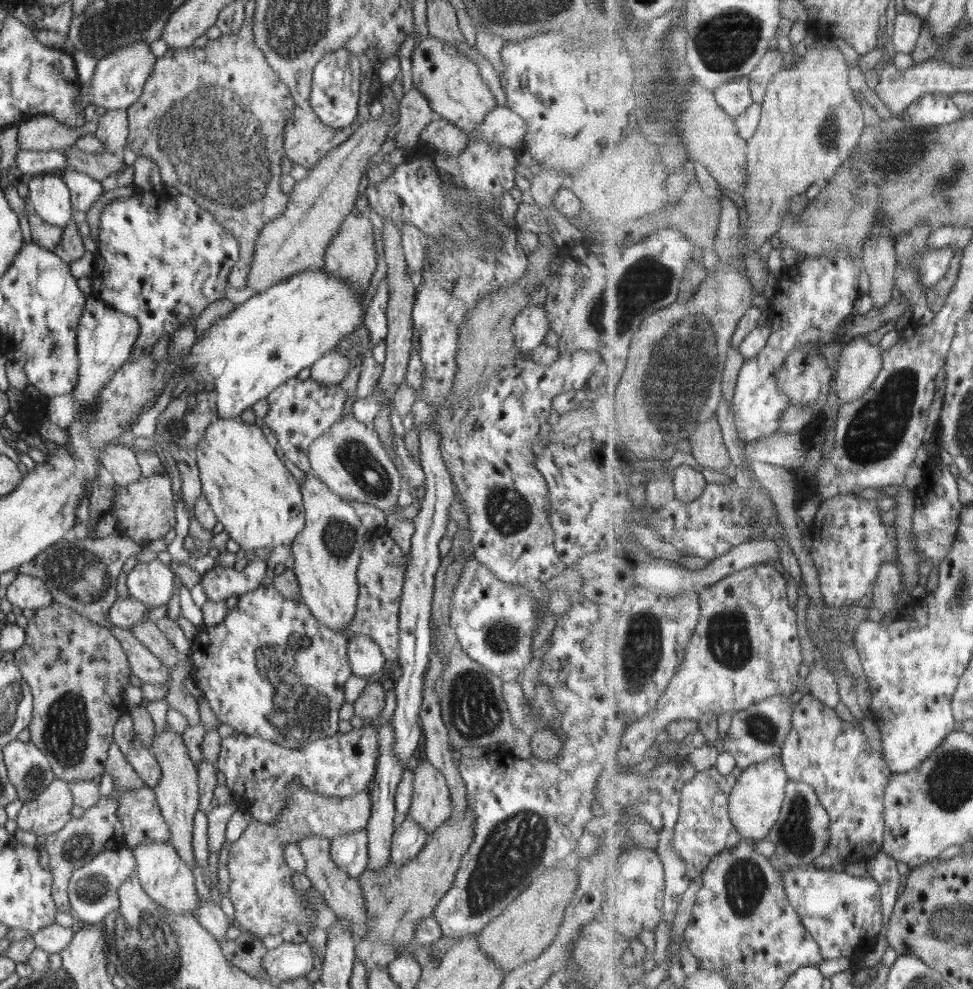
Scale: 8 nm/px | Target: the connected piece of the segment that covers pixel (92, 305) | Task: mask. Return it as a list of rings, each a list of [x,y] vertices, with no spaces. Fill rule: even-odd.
[[[91,293],[76,328],[76,354],[78,354],[78,383],[73,390],[76,417],[82,422],[92,422],[92,414],[98,408],[98,394],[112,380],[112,376],[130,358],[132,346],[138,339],[140,323],[137,318],[121,313],[107,306],[103,300]]]

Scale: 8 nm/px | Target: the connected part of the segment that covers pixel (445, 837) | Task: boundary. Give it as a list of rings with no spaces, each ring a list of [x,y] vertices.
[[[468,804],[466,811],[462,813],[455,812],[442,826],[430,834],[422,851],[415,858],[412,858],[408,864],[404,864],[402,868],[396,868],[390,861],[387,870],[383,872],[364,869],[364,872],[359,875],[358,878],[362,893],[364,893],[364,905],[367,914],[367,933],[357,942],[355,957],[358,957],[358,960],[362,961],[367,971],[372,971],[372,969],[386,969],[396,959],[394,946],[414,942],[414,932],[418,921],[432,915],[437,902],[452,887],[457,870],[461,864],[462,856],[464,856],[470,844],[472,844],[474,822],[476,822],[476,817],[474,817],[474,811],[472,811],[472,808],[469,808]]]

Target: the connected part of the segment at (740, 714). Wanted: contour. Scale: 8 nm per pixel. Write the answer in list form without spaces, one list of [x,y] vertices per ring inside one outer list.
[[[769,698],[746,710],[735,711],[731,728],[724,738],[726,741],[722,748],[734,754],[738,766],[743,770],[756,763],[760,764],[776,757],[782,757],[784,745],[795,727],[795,708],[790,698],[788,702],[782,698]]]

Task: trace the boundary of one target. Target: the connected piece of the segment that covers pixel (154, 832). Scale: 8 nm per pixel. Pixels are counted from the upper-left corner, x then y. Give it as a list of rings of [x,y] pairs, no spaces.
[[[144,786],[119,796],[118,815],[124,829],[124,846],[136,848],[144,842],[169,842],[170,828],[162,817],[155,792]]]

